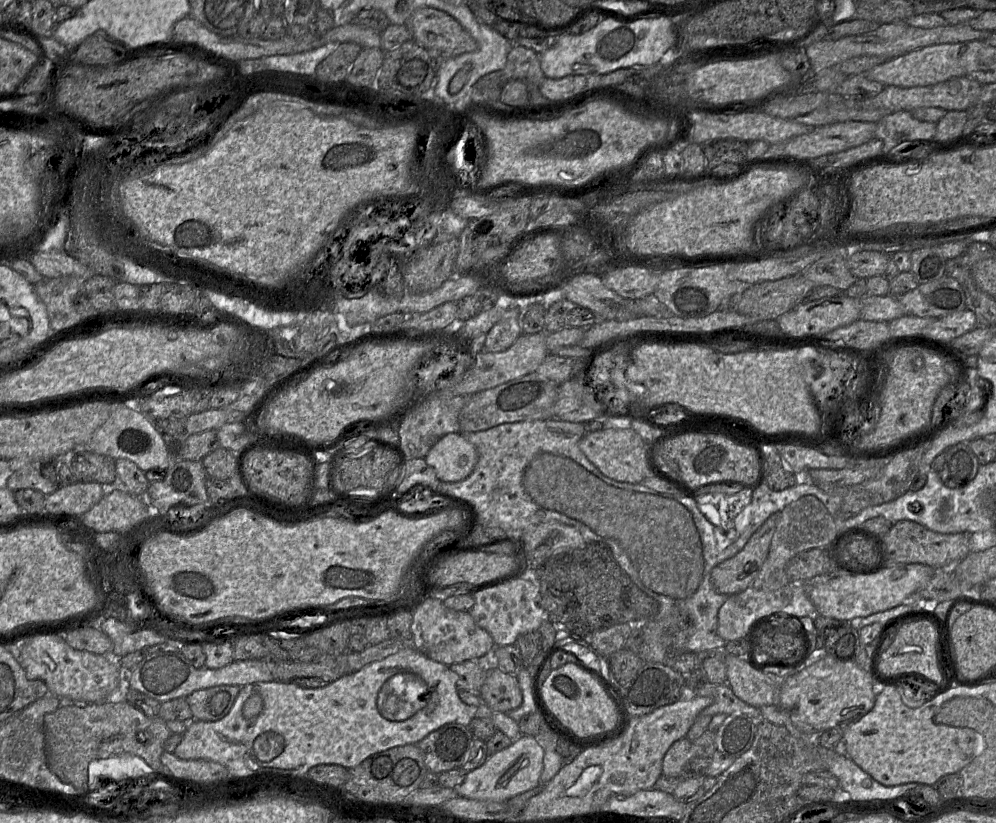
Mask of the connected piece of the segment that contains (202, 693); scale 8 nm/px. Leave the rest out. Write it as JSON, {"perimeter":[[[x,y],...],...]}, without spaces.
{"perimeter":[[[220,685],[197,690],[186,697],[193,720],[217,721],[225,717],[232,708],[241,687]]]}

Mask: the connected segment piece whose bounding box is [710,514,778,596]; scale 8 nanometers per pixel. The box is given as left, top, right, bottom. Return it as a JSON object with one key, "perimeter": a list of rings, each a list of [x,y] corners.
{"perimeter":[[[772,514],[736,555],[715,566],[710,574],[715,591],[727,596],[750,587],[767,558],[778,514]]]}

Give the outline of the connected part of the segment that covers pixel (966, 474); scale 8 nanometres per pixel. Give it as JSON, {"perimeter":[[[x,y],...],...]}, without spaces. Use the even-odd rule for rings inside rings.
{"perimeter":[[[960,442],[946,449],[945,463],[939,477],[947,487],[961,488],[974,479],[979,467],[979,460],[969,442]]]}

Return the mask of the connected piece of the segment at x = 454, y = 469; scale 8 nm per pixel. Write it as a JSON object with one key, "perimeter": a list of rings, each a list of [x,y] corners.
{"perimeter":[[[450,433],[440,438],[424,458],[441,482],[466,479],[478,462],[476,448],[461,433]]]}

